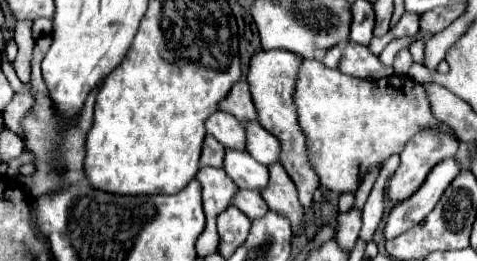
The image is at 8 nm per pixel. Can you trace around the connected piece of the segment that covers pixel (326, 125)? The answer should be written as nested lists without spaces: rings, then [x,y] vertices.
[[[303,59],[301,75],[297,81],[295,103],[297,103],[301,127],[309,139],[309,155],[313,155],[313,167],[321,179],[321,187],[337,193],[357,193],[363,177],[373,167],[381,165],[391,155],[401,153],[405,143],[421,131],[433,129],[455,137],[455,131],[433,115],[423,83],[417,83],[411,77],[391,75],[391,77],[381,77],[377,81],[367,81],[367,79],[345,75],[335,69],[327,69],[321,61]]]

